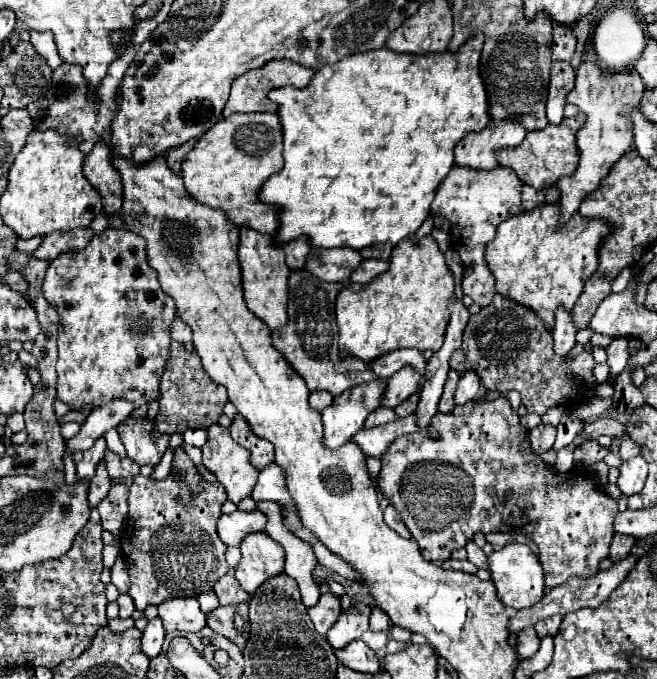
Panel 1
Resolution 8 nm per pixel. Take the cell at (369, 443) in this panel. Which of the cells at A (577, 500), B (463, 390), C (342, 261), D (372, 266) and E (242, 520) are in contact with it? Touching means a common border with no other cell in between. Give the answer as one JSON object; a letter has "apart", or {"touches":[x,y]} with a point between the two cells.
{"A":{"touches":[394,439]},"B":"apart","C":"apart","D":"apart","E":"apart"}

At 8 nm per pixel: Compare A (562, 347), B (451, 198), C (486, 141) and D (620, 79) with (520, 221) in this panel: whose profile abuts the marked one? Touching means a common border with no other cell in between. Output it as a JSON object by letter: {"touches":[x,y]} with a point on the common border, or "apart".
{"A":{"touches":[556,312]},"B":{"touches":[485,250]},"C":"apart","D":{"touches":[558,217]}}

